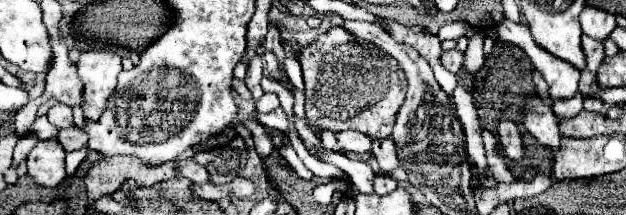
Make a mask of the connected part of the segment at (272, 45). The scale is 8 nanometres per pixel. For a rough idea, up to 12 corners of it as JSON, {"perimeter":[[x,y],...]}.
{"perimeter":[[279,22],[268,26],[264,49],[257,48],[257,54],[265,50],[275,52],[279,62],[285,58]]}

